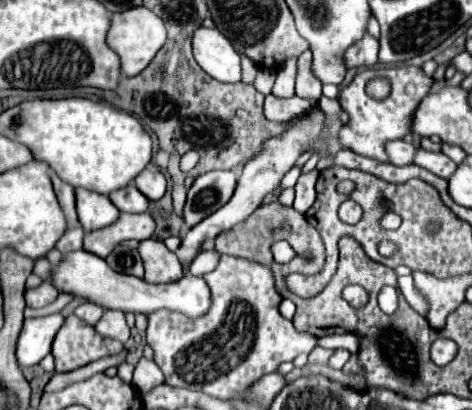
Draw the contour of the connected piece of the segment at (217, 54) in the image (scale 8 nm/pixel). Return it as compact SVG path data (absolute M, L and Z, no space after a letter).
M198 27L192 35L192 53L196 63L216 81L238 83L242 77L240 55L218 29Z

